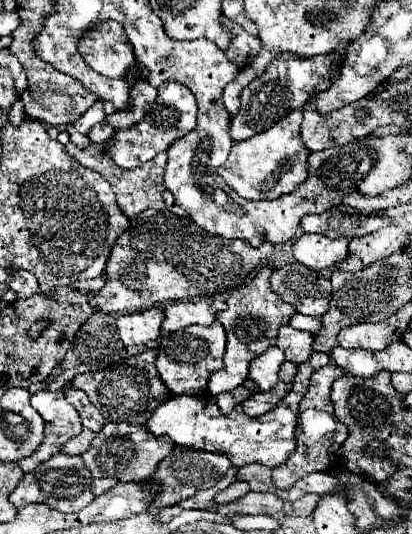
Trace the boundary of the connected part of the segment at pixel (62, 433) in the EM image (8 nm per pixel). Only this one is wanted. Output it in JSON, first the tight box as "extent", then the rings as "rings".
{"extent":[20,390,82,472],"rings":[[[42,390],[42,392],[32,394],[30,402],[38,410],[38,414],[44,418],[46,426],[44,426],[44,442],[42,442],[40,450],[36,450],[36,454],[32,454],[32,458],[20,460],[20,468],[24,472],[32,472],[36,466],[46,462],[52,454],[60,452],[62,446],[70,438],[78,436],[82,430],[80,414],[76,412],[76,408],[72,408],[66,402],[64,392]]]}

